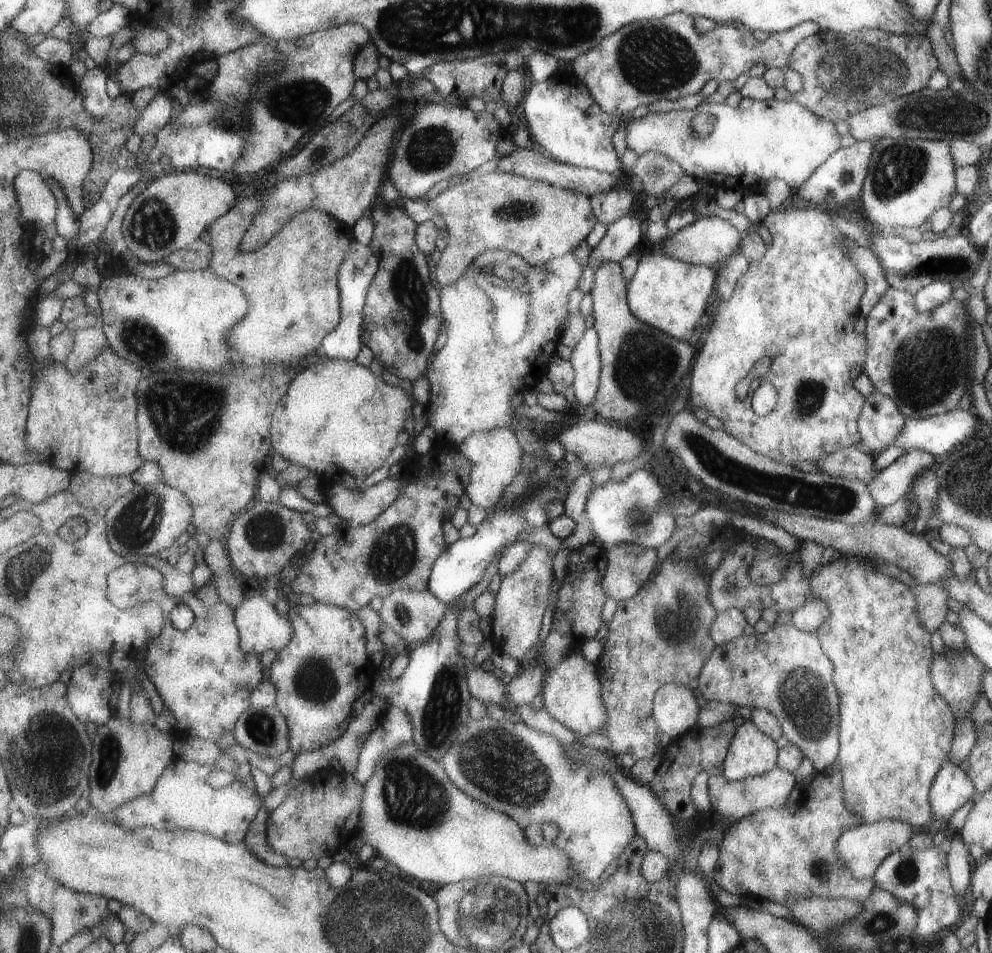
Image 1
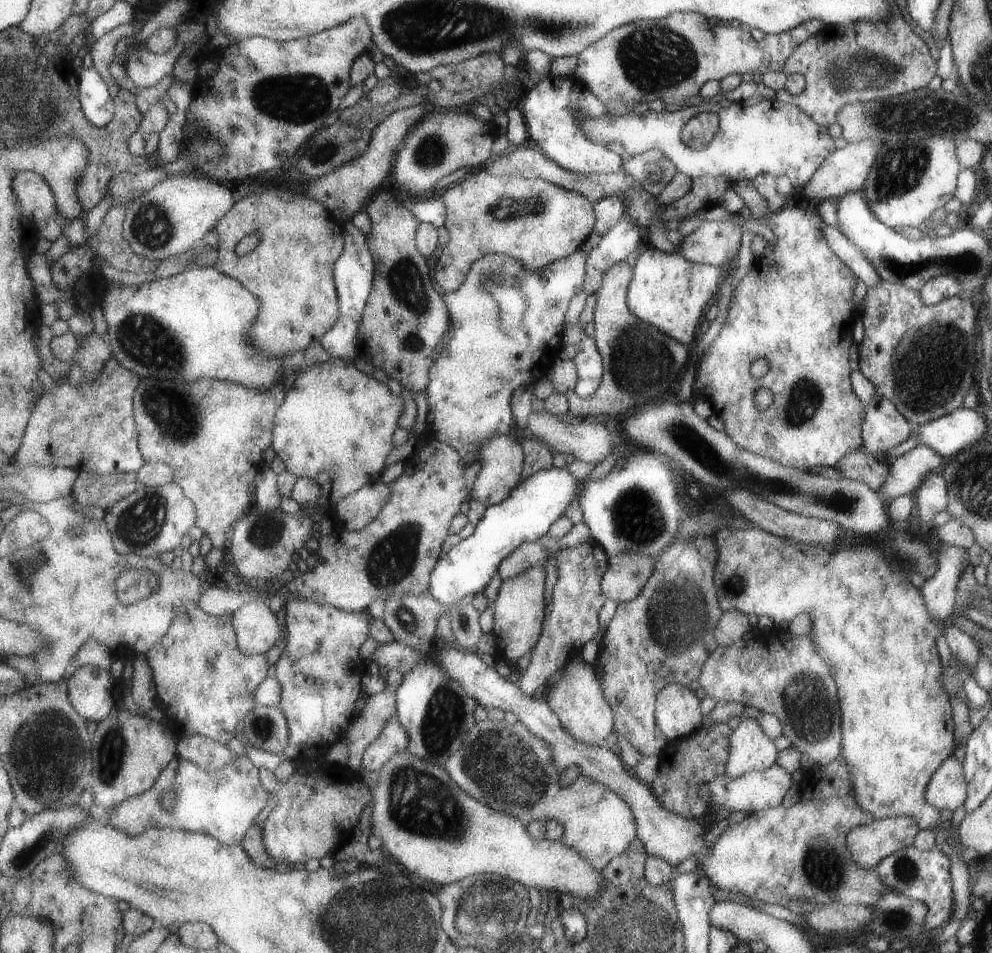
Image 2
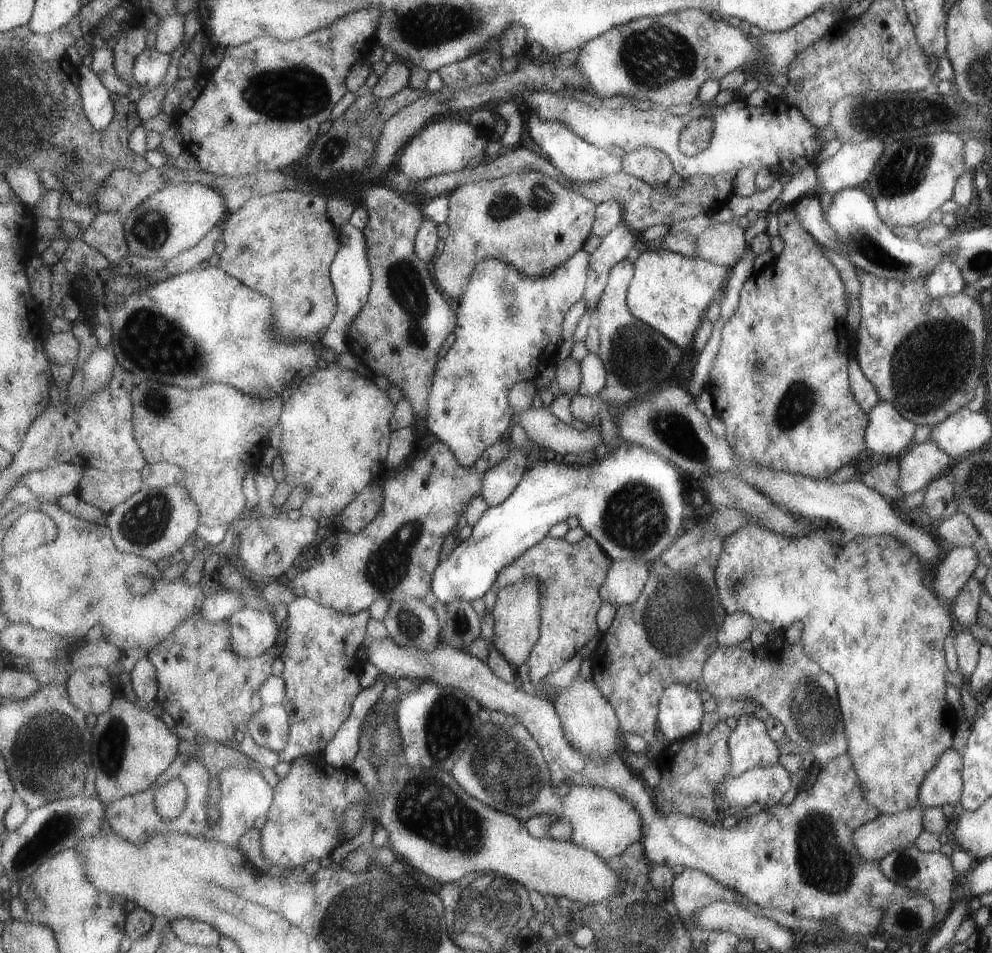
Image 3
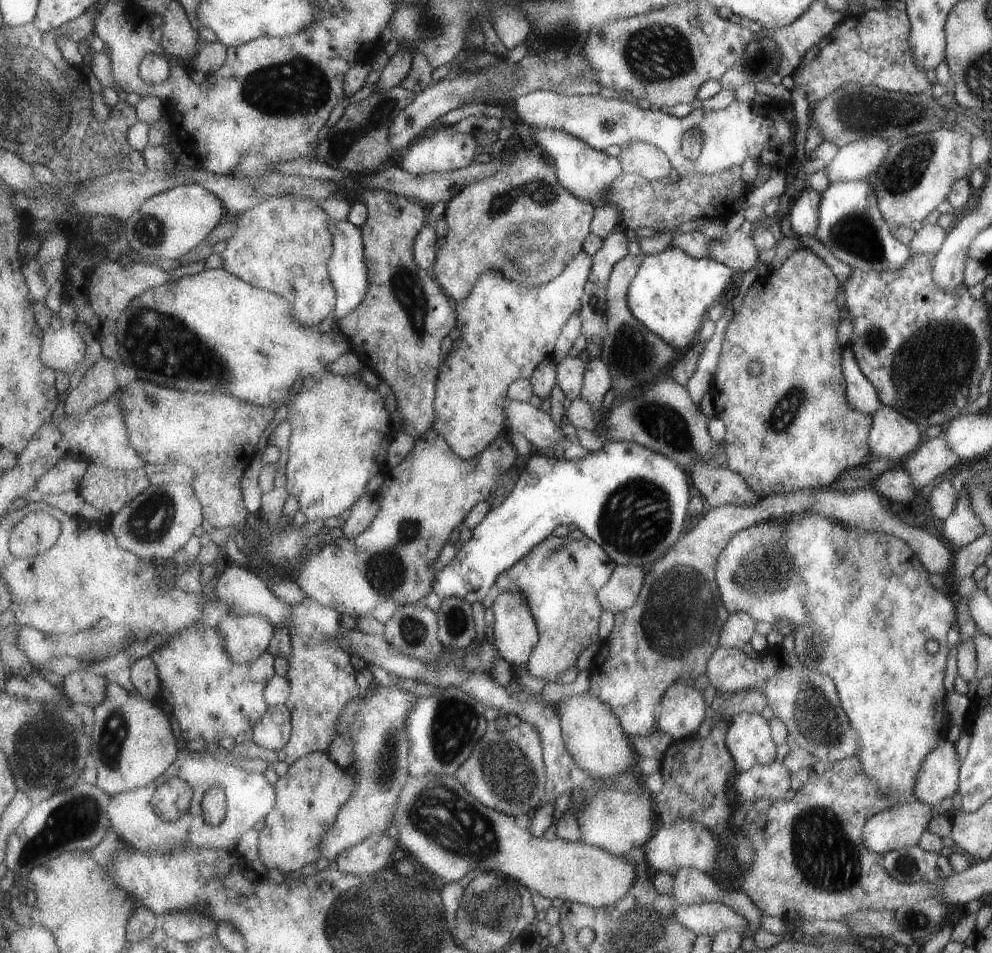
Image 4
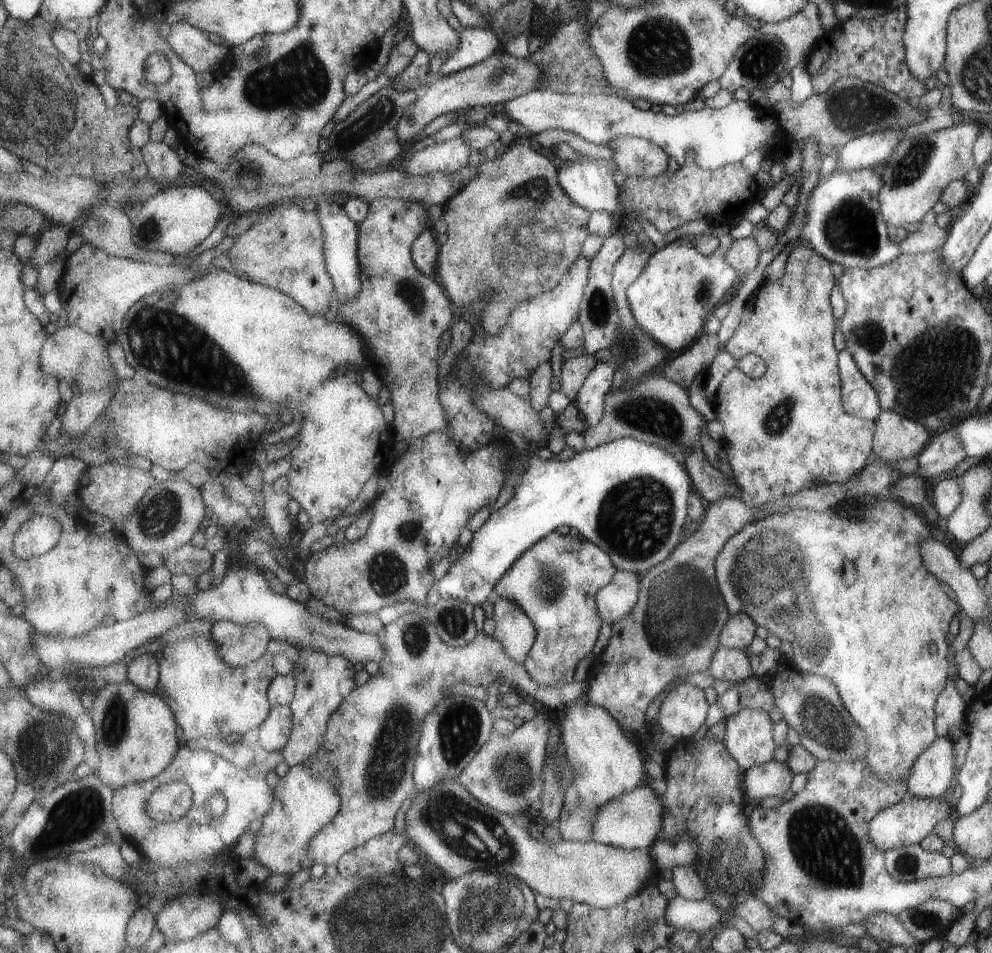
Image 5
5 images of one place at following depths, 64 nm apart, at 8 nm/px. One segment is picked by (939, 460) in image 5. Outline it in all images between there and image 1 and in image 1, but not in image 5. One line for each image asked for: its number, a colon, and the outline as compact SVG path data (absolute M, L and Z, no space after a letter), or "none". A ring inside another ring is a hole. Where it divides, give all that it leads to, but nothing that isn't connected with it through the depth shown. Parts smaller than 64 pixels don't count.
1: M909 450L895 458L873 482L867 484L867 494L873 498L877 510L883 510L901 496L909 496L913 480L925 470L933 470L937 462L939 458L925 450Z
2: M915 446L891 462L889 476L877 490L887 504L899 496L913 496L929 474L939 474L945 458L935 454L929 446Z
3: M925 440L923 444L909 446L909 450L897 458L899 464L899 478L897 486L901 490L901 496L915 494L923 490L929 482L949 472L953 466L953 458L947 456L933 440Z
4: M925 438L921 446L899 464L905 464L903 470L913 478L915 490L921 490L937 476L953 470L959 460L961 458L947 446L945 438Z

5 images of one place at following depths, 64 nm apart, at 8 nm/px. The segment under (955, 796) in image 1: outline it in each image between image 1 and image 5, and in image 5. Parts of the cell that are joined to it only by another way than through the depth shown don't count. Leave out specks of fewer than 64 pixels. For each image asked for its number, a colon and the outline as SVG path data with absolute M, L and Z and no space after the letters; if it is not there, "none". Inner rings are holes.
2: M953 754L937 766L935 774L931 774L925 788L925 802L933 808L955 810L963 806L967 798L967 782L963 776L963 762L959 762Z
3: M949 748L925 774L917 792L917 802L921 808L941 808L943 804L953 806L961 800L961 784L961 758Z
4: M947 740L939 742L939 746L927 754L923 766L919 766L911 786L911 798L929 806L939 806L943 798L951 798L957 792L959 764L955 744Z
5: M935 738L919 758L915 758L907 784L907 798L943 798L955 786L955 750L949 738Z

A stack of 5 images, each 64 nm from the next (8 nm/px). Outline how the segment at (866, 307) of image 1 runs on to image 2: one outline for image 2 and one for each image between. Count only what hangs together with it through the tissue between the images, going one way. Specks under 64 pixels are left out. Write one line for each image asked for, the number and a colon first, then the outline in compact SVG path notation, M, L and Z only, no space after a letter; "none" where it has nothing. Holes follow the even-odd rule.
2: M823 224L821 236L829 244L831 252L843 262L843 266L847 266L855 274L855 278L859 278L867 288L873 288L875 284L881 282L873 264L853 246L849 238L845 238L843 232L839 232L835 226Z

